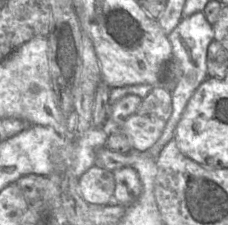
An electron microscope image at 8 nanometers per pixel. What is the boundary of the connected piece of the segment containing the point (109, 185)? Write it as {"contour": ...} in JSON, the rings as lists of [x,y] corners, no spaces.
{"contour":[[[94,165],[78,178],[78,187],[81,197],[89,205],[114,202],[115,181],[112,171]]]}

